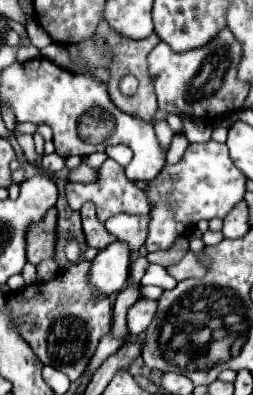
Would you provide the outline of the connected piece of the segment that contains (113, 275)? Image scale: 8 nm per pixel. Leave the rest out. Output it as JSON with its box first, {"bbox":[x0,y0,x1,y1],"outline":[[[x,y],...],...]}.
{"bbox":[88,242,130,296],"outline":[[[120,242],[110,244],[108,248],[100,250],[96,258],[90,262],[88,280],[92,284],[94,294],[110,296],[118,294],[126,286],[128,266],[130,266],[130,250]]]}

